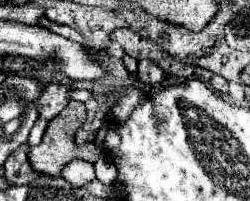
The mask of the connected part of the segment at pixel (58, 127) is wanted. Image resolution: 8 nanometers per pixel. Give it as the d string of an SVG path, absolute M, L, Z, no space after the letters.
M69 101L69 105L63 109L61 113L61 119L53 119L49 121L47 129L45 129L45 135L43 135L43 141L37 145L37 147L31 147L29 151L29 161L31 161L31 167L39 173L47 173L47 175L59 175L61 169L75 161L75 159L81 159L90 163L95 163L100 154L96 146L92 143L86 142L81 145L75 145L75 131L83 125L85 121L85 105L79 103L79 101Z

